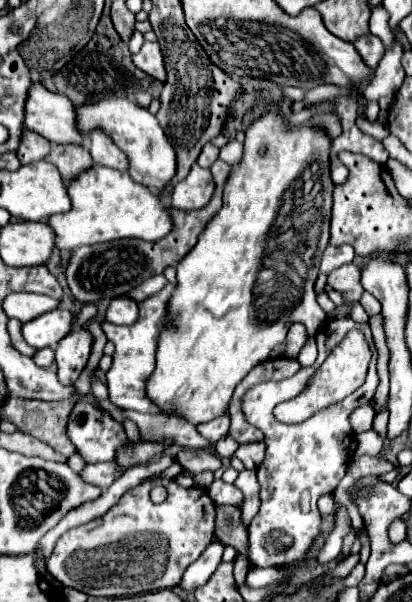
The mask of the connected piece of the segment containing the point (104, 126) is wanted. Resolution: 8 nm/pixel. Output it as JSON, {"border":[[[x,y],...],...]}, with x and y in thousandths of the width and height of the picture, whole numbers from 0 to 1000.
{"border":[[[243,166],[243,173],[189,179],[189,213],[199,223],[214,223],[223,213],[262,219],[277,239],[316,262],[316,296],[369,319],[398,316],[427,292],[427,252],[379,193],[320,166]]]}

